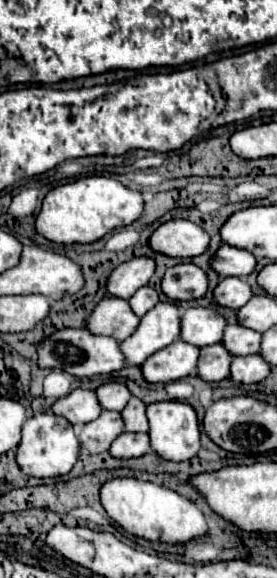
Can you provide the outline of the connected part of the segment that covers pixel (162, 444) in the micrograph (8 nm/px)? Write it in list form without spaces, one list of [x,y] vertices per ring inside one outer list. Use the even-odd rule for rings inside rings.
[[[161,401],[147,405],[147,421],[149,421],[149,439],[151,449],[169,461],[187,461],[197,455],[201,449],[199,441],[199,421],[191,405],[181,401]]]

